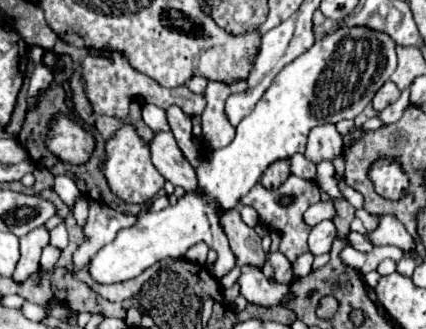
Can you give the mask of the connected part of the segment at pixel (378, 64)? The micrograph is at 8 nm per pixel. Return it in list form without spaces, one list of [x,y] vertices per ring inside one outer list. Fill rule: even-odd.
[[[365,27],[335,29],[323,35],[321,39],[317,39],[309,51],[305,51],[301,57],[297,57],[293,63],[285,65],[277,73],[275,81],[257,101],[253,111],[247,117],[243,117],[241,123],[237,125],[235,139],[227,147],[207,153],[203,163],[197,167],[197,189],[187,191],[183,197],[177,199],[175,205],[169,205],[157,213],[141,213],[133,227],[119,231],[117,239],[105,245],[101,251],[97,251],[97,255],[93,257],[91,269],[89,269],[91,277],[97,283],[107,283],[107,285],[127,281],[127,279],[137,277],[141,271],[145,271],[147,267],[151,267],[153,263],[165,257],[171,257],[171,259],[183,257],[187,249],[199,241],[205,241],[211,249],[217,251],[217,265],[213,267],[213,275],[217,279],[227,275],[233,269],[235,257],[229,249],[227,235],[221,225],[221,213],[235,209],[239,201],[251,191],[251,187],[261,179],[261,175],[271,163],[279,159],[289,159],[295,153],[303,153],[307,147],[307,135],[311,127],[323,125],[327,119],[329,123],[337,123],[341,119],[355,119],[365,109],[365,105],[371,103],[377,89],[385,81],[389,81],[395,69],[397,69],[395,43],[393,39],[389,39],[389,35],[381,35],[379,31],[365,31]]]

